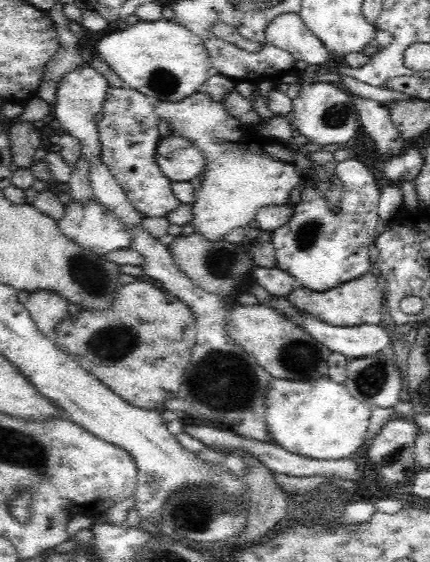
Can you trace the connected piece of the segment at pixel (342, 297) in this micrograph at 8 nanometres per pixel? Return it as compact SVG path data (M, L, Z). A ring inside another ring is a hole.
M366 272L359 278L354 278L352 281L342 283L338 287L323 292L308 290L297 285L287 299L293 302L294 307L301 314L312 314L327 324L347 328L379 326L382 320L382 296L380 286L378 286L378 278L373 273Z

